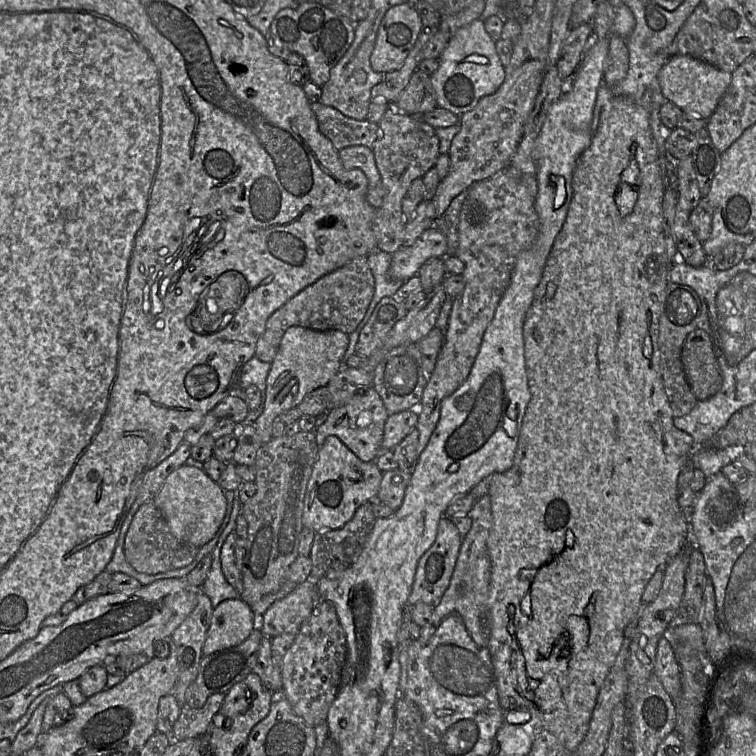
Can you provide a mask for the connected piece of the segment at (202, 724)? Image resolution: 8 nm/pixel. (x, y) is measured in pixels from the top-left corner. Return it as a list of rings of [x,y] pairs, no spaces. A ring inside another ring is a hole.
[[[223,693],[212,694],[201,708],[181,706],[179,717],[171,731],[171,739],[179,741],[201,736],[209,727],[212,717],[219,711],[224,697]]]

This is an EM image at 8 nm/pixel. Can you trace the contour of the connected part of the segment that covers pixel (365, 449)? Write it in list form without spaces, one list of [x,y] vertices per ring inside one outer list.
[[[373,387],[362,389],[345,404],[327,412],[326,420],[315,428],[316,443],[320,447],[326,437],[336,436],[342,443],[363,462],[375,462],[383,449],[383,430],[389,414]]]

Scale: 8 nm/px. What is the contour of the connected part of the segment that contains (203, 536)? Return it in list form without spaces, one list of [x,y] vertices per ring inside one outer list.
[[[183,464],[165,479],[153,503],[166,520],[171,533],[180,542],[201,548],[219,530],[226,515],[224,490],[203,469]]]

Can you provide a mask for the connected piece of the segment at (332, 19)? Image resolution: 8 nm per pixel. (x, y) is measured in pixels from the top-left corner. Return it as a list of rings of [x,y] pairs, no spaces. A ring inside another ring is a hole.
[[[295,3],[276,14],[271,23],[270,34],[277,43],[303,57],[309,80],[322,87],[329,80],[332,67],[351,46],[355,36],[355,23],[318,3]]]

